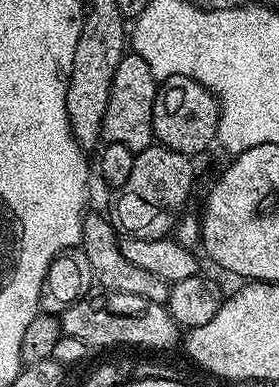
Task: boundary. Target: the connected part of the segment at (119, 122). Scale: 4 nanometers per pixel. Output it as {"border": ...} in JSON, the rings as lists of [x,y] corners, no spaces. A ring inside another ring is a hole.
{"border":[[[133,53],[123,54],[120,65],[116,65],[116,77],[112,77],[108,109],[104,109],[101,138],[106,143],[124,145],[129,151],[137,153],[155,142],[154,130],[152,129],[152,105],[156,101],[158,84],[159,80],[154,78],[152,69],[148,69],[148,61],[144,61],[144,57]]]}

